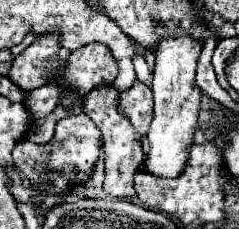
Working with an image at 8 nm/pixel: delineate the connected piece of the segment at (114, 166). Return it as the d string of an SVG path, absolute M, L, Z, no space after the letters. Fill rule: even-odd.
M102 85L96 88L84 99L84 113L94 121L94 125L100 129L102 133L102 151L106 155L106 179L104 179L104 191L114 195L114 197L122 197L122 199L134 199L134 185L132 179L136 175L136 171L142 167L146 151L142 147L142 137L138 137L134 133L134 127L130 125L130 121L118 111L119 92L113 85Z

